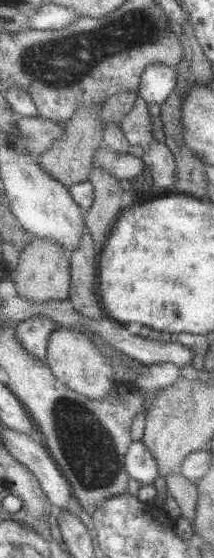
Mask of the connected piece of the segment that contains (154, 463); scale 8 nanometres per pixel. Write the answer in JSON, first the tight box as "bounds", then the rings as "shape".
{"bounds":[127,441,161,486],"shape":[[[142,441],[134,442],[128,452],[127,471],[133,479],[136,479],[142,486],[154,485],[155,480],[161,477],[159,461],[151,449]]]}

